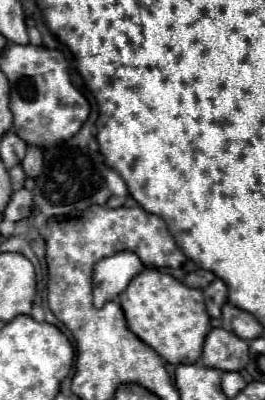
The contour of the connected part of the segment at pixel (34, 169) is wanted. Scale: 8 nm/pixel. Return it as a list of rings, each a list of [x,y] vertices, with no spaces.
[[[29,147],[21,167],[27,173],[27,177],[33,177],[33,179],[39,177],[39,173],[43,171],[43,151],[37,147]]]

